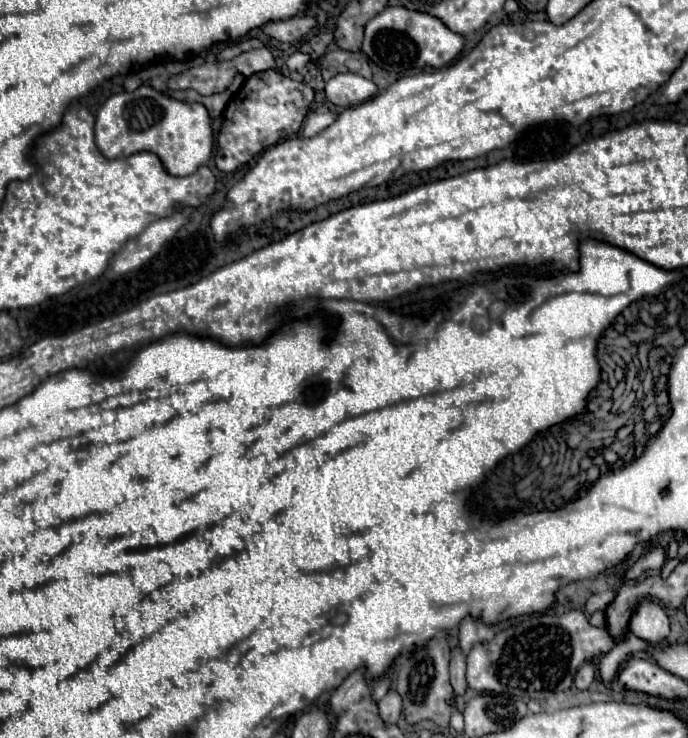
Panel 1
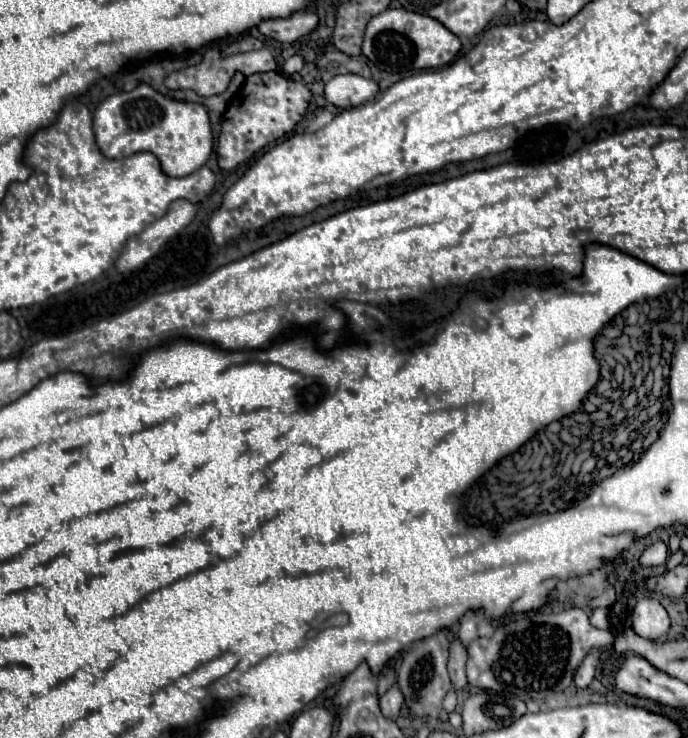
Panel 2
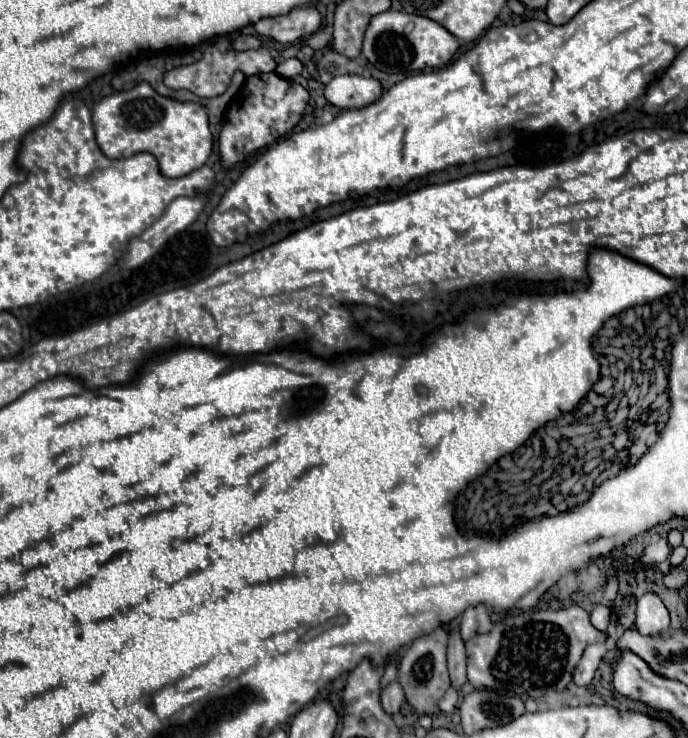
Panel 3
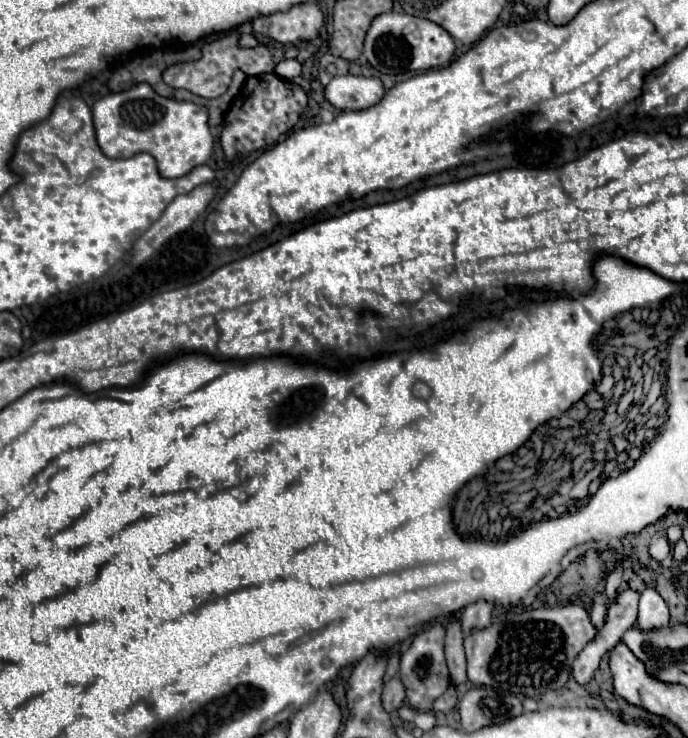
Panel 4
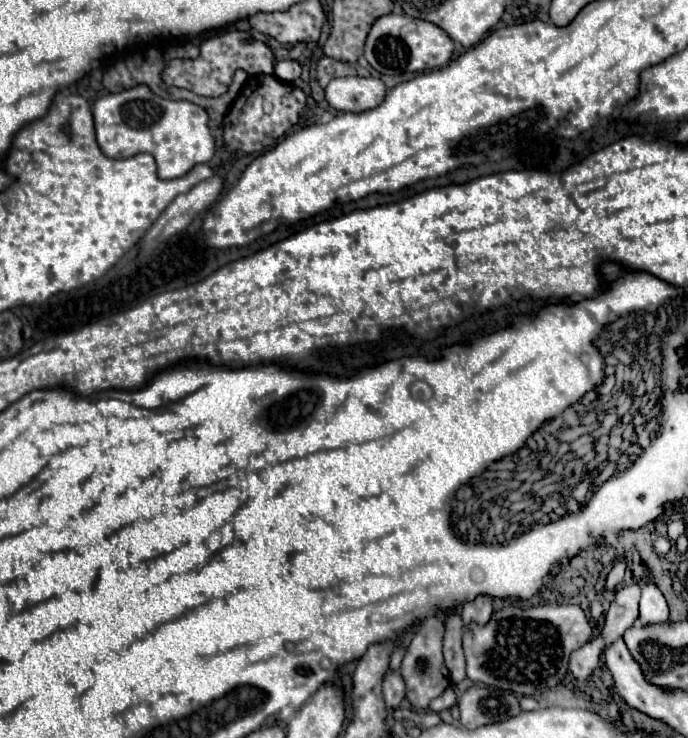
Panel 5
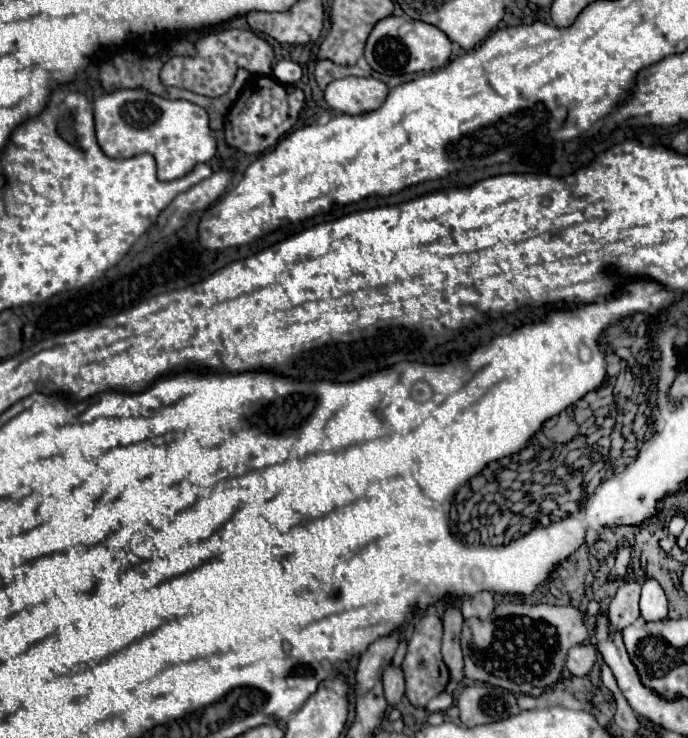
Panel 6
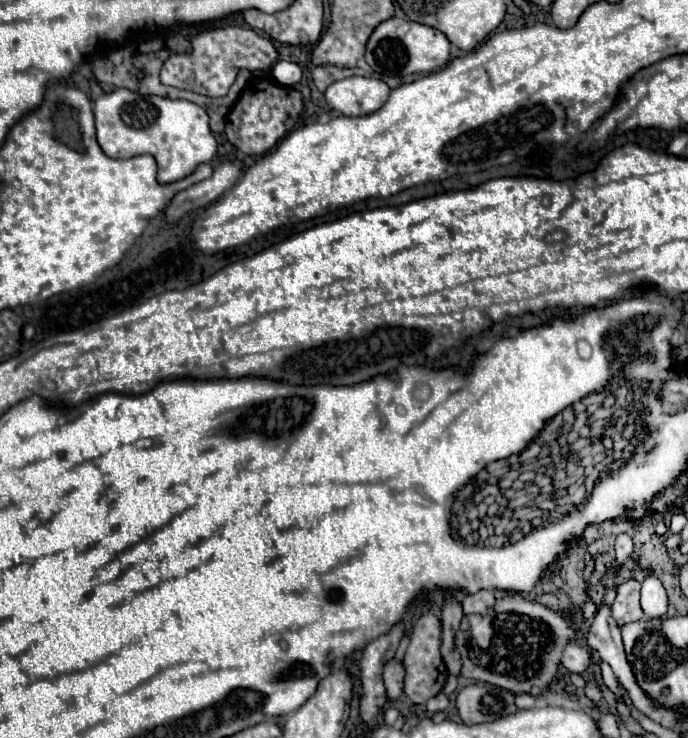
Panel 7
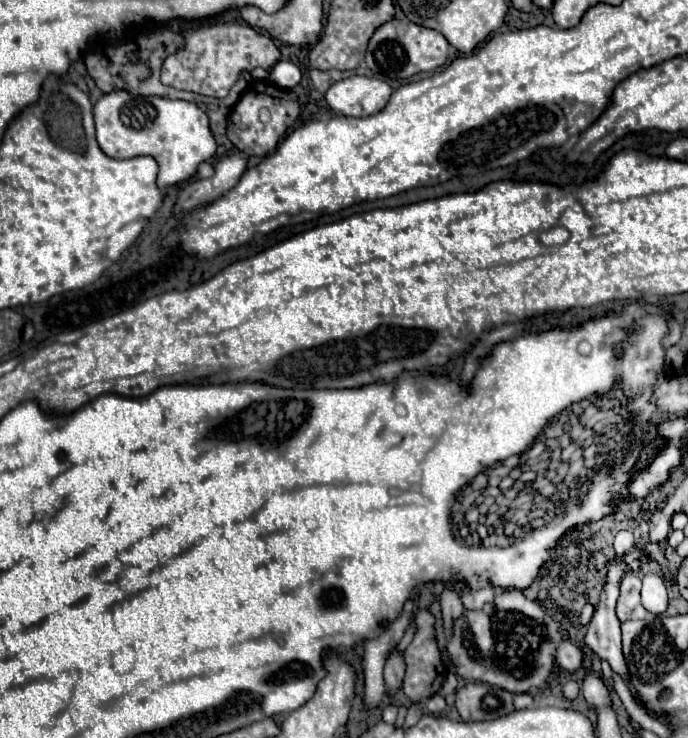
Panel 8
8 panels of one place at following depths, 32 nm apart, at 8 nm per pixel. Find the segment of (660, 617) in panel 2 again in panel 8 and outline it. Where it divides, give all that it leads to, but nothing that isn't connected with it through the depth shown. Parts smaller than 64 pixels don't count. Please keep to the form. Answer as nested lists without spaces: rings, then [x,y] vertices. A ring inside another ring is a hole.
[[[646,574],[642,580],[642,606],[654,614],[662,616],[668,606],[668,596],[666,596],[666,586],[660,574]]]

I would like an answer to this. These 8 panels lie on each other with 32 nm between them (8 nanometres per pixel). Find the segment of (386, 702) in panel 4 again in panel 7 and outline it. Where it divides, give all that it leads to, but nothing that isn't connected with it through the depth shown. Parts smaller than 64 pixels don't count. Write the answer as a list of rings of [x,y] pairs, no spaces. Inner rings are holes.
[[[390,660],[384,668],[384,686],[388,700],[396,700],[404,692],[404,668],[402,664]]]

